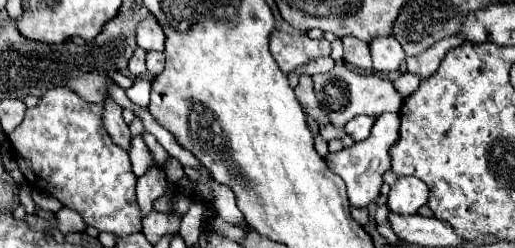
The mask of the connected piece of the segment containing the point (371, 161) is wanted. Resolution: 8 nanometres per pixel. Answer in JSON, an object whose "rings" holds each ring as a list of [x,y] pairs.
{"rings":[[[384,113],[384,115],[376,117],[374,131],[372,131],[370,139],[354,143],[350,149],[342,149],[338,153],[328,153],[326,155],[326,165],[344,179],[344,183],[348,187],[348,199],[350,199],[352,207],[366,209],[380,195],[382,175],[390,167],[388,149],[398,141],[398,129],[400,129],[400,115],[398,113]]]}

